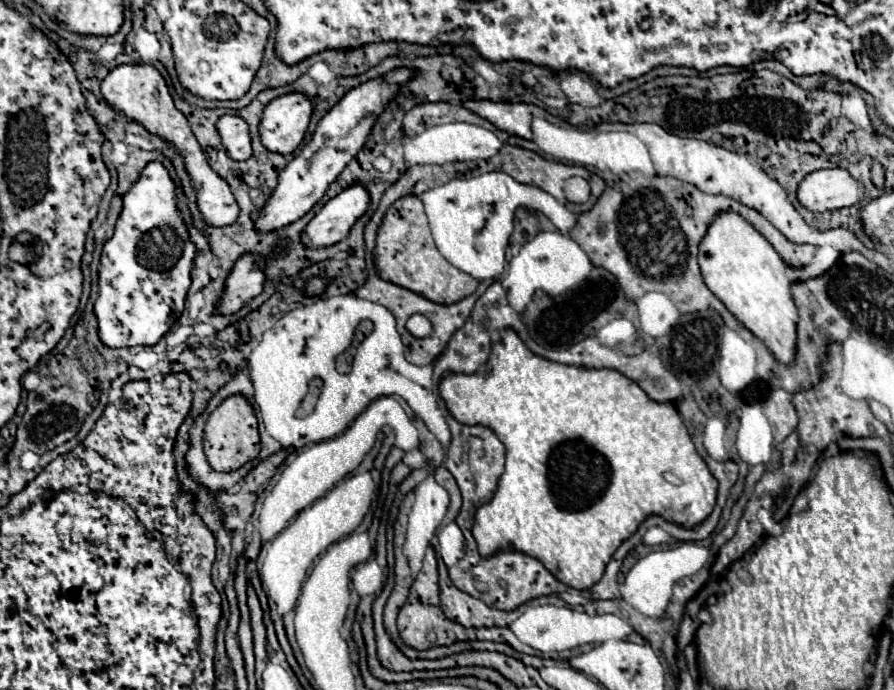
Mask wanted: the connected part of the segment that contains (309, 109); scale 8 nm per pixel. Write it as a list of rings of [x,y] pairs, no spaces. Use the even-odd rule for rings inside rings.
[[[289,92],[277,96],[265,106],[259,134],[261,142],[271,152],[293,152],[309,126],[313,114],[313,102],[303,92]]]

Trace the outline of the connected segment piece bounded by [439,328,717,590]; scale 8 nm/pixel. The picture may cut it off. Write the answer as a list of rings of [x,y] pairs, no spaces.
[[[505,328],[501,332],[499,342],[493,342],[493,350],[491,350],[491,356],[489,356],[485,368],[475,372],[475,374],[449,374],[449,376],[445,376],[439,384],[439,394],[445,400],[447,410],[453,414],[455,420],[459,420],[461,424],[489,426],[497,434],[497,438],[505,444],[505,456],[507,456],[505,472],[501,474],[499,482],[497,482],[497,490],[493,492],[491,500],[477,508],[475,522],[473,522],[473,538],[477,540],[479,552],[483,556],[491,556],[497,550],[513,548],[513,550],[519,550],[523,554],[529,554],[529,556],[541,560],[545,564],[545,568],[563,584],[585,590],[585,588],[591,588],[595,582],[601,580],[605,566],[607,566],[609,558],[613,556],[613,552],[621,546],[621,542],[625,538],[629,538],[637,530],[637,526],[649,514],[659,514],[669,522],[681,524],[685,528],[693,528],[699,522],[703,522],[715,506],[717,480],[709,472],[703,458],[697,454],[695,444],[693,444],[687,428],[683,426],[683,420],[679,418],[675,404],[651,402],[651,398],[647,398],[647,392],[637,382],[631,382],[625,374],[619,374],[617,370],[609,370],[609,368],[595,370],[595,368],[567,366],[567,364],[551,362],[547,358],[533,354],[527,348],[527,344],[517,336],[517,332],[513,328]]]

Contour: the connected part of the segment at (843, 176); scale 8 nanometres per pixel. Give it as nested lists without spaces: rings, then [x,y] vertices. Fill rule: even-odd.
[[[845,168],[811,172],[799,184],[799,202],[811,212],[827,212],[859,204],[865,186],[855,180]]]

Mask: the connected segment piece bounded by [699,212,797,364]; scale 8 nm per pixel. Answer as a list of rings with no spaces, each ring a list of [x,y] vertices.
[[[719,212],[699,244],[699,266],[707,288],[727,310],[761,338],[779,362],[791,362],[795,356],[797,308],[791,296],[791,282],[785,274],[787,264],[767,238],[737,212]]]

